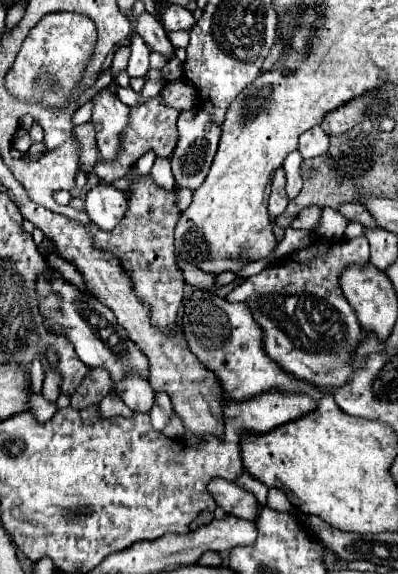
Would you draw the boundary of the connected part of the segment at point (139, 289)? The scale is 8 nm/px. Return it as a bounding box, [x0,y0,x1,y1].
[92,175,186,335]

